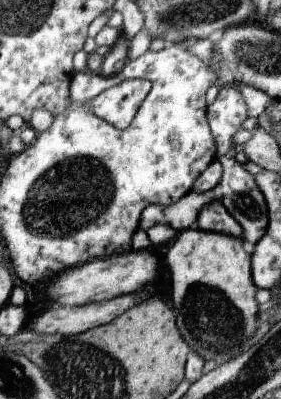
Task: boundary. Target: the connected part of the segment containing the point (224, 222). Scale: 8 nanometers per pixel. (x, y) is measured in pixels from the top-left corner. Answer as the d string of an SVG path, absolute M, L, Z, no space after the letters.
M209 201L199 212L199 228L204 231L220 232L242 239L242 228L218 201Z

